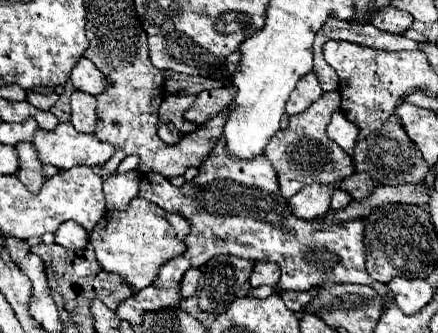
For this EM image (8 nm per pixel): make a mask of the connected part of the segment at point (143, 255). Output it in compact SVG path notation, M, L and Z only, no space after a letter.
M136 196L130 202L128 210L106 212L100 218L100 222L90 232L88 248L94 250L98 264L106 272L122 276L132 290L142 290L144 286L152 284L160 264L186 250L184 246L186 234L188 234L188 222L182 216L164 212L156 204Z

